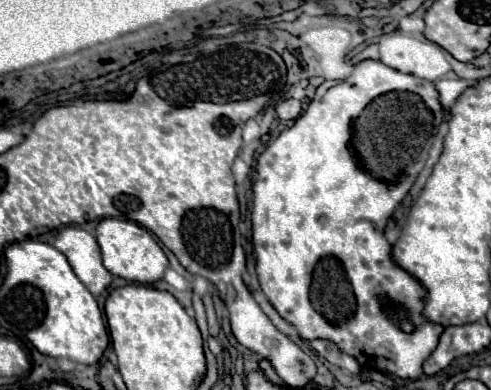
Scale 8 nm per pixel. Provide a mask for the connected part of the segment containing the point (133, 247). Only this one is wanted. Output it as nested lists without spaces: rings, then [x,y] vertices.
[[[102,218],[96,226],[96,240],[102,250],[102,262],[104,266],[124,280],[132,280],[138,284],[152,284],[164,276],[164,270],[168,268],[168,258],[162,252],[162,248],[156,244],[156,240],[150,236],[150,232],[130,220],[116,220],[116,218]]]

